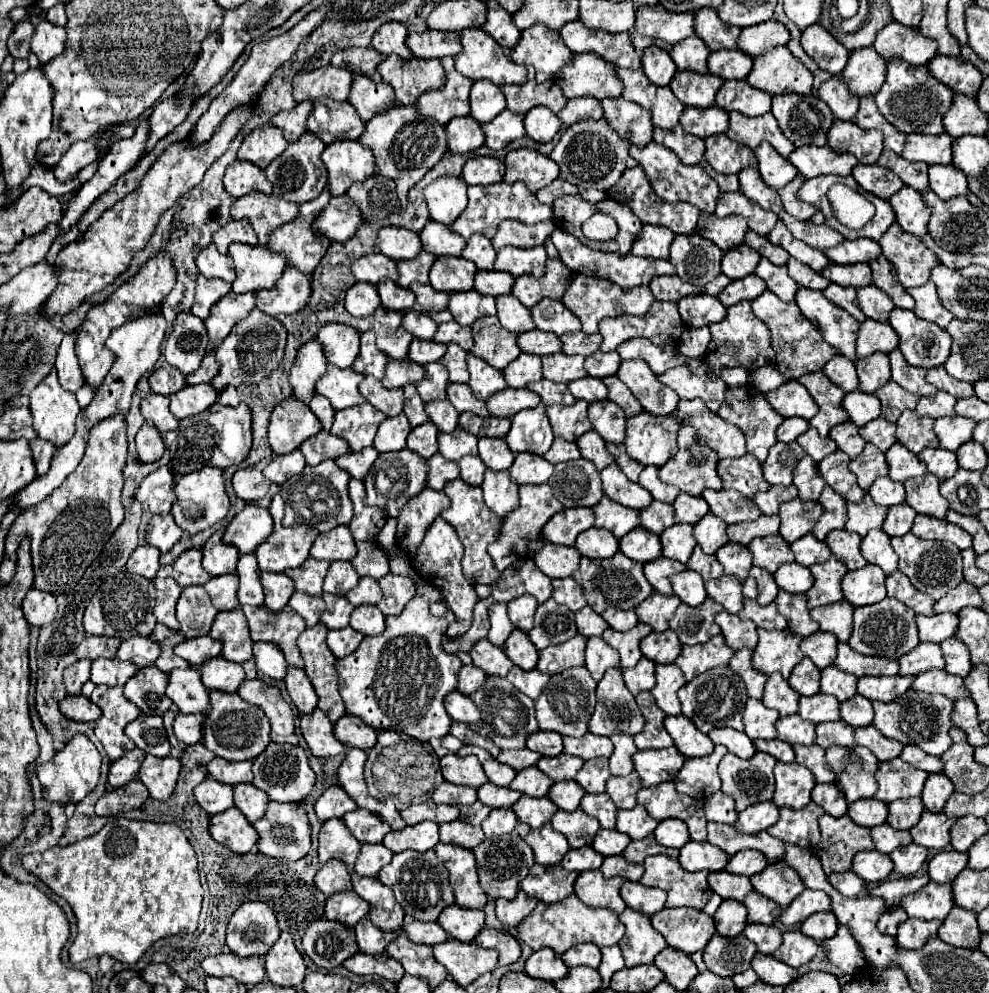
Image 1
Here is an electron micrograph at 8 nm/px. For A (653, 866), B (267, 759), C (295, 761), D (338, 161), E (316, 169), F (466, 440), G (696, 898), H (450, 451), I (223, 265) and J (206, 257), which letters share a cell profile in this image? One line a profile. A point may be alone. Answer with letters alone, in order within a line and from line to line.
A G
B C
D
E
F H
I J

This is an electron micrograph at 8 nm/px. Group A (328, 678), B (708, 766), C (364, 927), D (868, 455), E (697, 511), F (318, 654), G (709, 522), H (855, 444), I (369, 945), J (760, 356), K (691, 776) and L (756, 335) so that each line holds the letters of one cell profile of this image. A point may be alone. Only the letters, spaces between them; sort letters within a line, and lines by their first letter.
A F
B K
C I
D
E
G
H
J L

